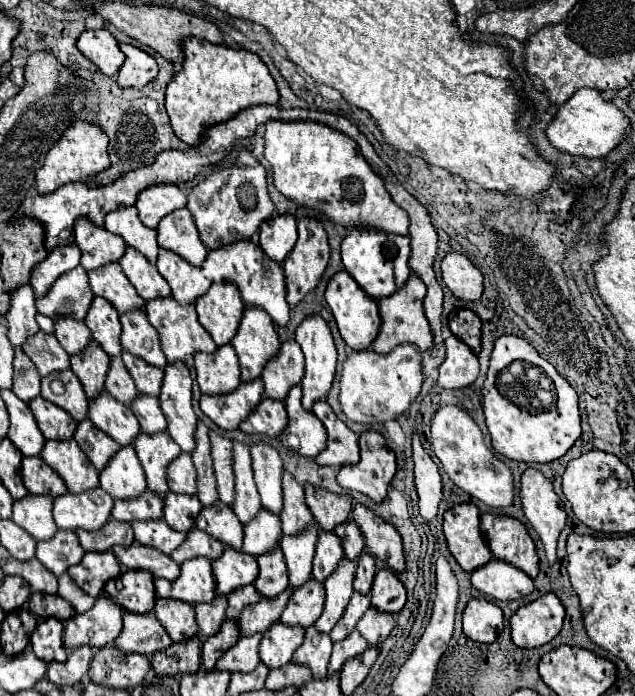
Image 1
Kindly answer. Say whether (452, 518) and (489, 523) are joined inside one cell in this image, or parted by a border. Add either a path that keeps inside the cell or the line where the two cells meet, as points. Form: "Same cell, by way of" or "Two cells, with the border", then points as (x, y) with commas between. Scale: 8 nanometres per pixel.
Two cells, with the border (481, 515), (480, 529), (482, 530), (483, 536), (487, 541), (490, 551), (492, 552), (493, 558)

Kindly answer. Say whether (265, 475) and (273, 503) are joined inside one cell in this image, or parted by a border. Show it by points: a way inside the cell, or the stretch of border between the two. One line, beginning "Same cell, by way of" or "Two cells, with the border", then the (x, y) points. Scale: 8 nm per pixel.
Same cell, by way of (270, 488)

